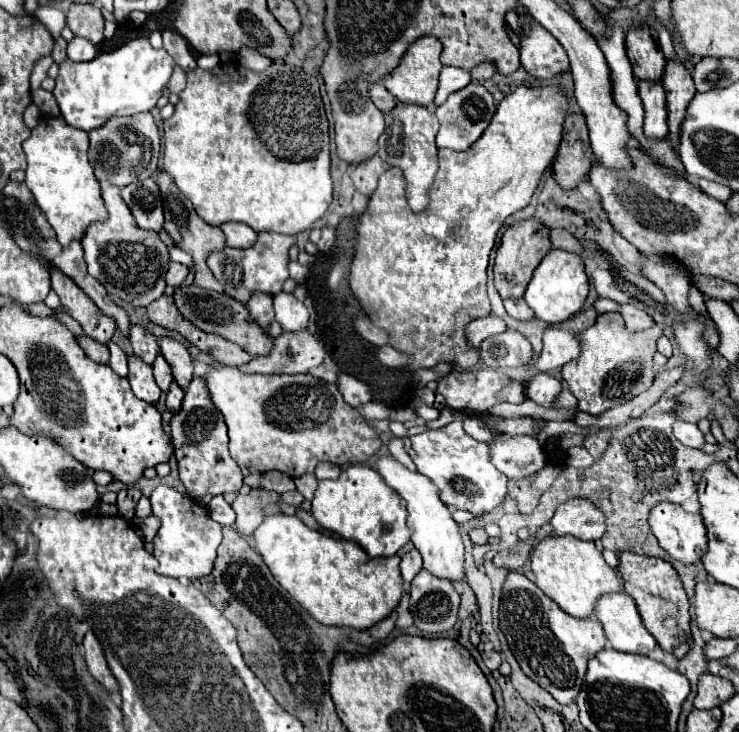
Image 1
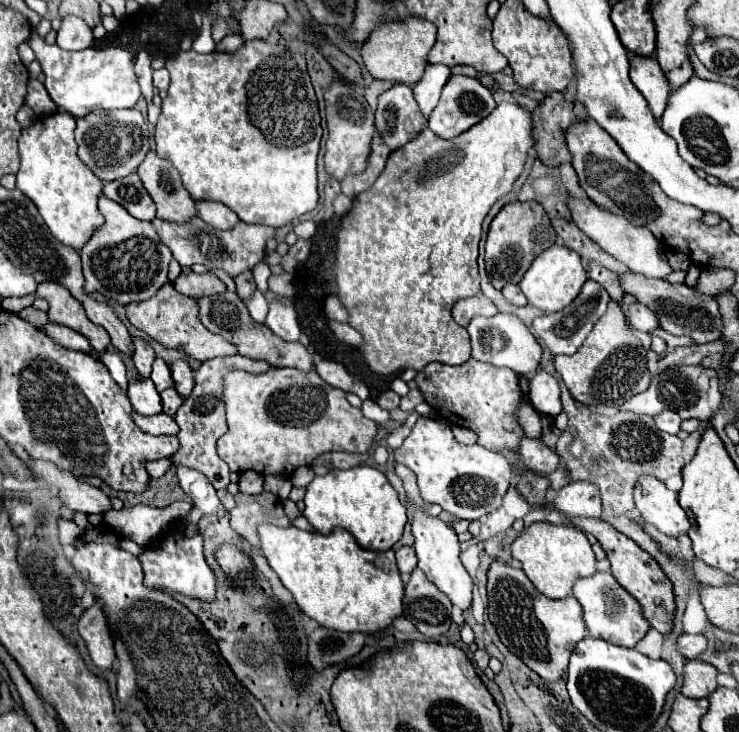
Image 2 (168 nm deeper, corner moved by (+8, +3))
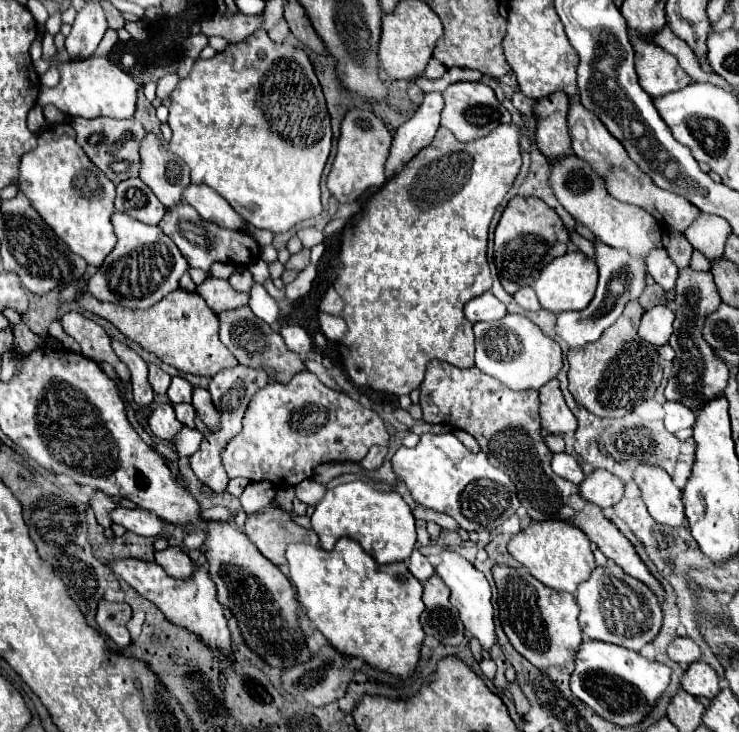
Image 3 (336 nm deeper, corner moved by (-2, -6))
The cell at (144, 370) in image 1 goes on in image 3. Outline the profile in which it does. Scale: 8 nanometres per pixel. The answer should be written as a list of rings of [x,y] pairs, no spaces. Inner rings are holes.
[[[160,403],[160,405],[156,405],[156,407],[152,409],[152,413],[150,413],[150,417],[148,417],[148,425],[150,425],[152,435],[154,435],[156,439],[166,441],[166,443],[174,443],[176,435],[178,435],[180,429],[184,427],[184,425],[176,419],[176,415],[174,415],[174,411],[172,411],[172,405],[168,405],[168,403]]]

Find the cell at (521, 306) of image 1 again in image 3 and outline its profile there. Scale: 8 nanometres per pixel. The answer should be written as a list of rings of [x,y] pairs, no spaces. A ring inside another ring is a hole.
[[[522,287],[522,289],[518,289],[518,291],[514,293],[514,299],[516,299],[516,303],[518,303],[520,307],[524,307],[524,309],[528,309],[528,311],[540,309],[540,301],[538,301],[538,297],[536,297],[536,293],[534,293],[532,287]]]

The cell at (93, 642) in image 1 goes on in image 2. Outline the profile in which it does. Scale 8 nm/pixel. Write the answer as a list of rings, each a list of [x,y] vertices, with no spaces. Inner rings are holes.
[[[94,604],[80,616],[78,632],[86,642],[88,654],[96,664],[96,668],[100,670],[112,668],[116,656],[112,650],[112,636],[108,634],[108,626],[104,622],[104,612],[100,610],[100,606]]]

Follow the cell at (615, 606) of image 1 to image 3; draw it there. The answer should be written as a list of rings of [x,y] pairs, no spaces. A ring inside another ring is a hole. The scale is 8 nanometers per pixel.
[[[612,559],[604,567],[594,567],[590,579],[578,585],[576,601],[580,605],[578,621],[584,635],[598,641],[638,651],[654,641],[662,627],[662,609],[656,595],[640,579],[624,573]]]

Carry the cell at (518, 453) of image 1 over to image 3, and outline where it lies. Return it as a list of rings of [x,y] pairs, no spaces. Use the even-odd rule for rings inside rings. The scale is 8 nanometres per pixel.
[[[556,453],[554,459],[552,459],[552,469],[554,469],[556,475],[572,481],[574,485],[580,485],[584,481],[584,473],[582,473],[580,465],[568,453]]]

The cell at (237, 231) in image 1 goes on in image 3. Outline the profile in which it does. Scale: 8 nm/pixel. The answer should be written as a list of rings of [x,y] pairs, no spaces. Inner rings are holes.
[[[192,183],[188,189],[184,189],[182,197],[200,213],[202,219],[218,223],[218,225],[228,227],[228,229],[240,229],[242,227],[242,219],[226,203],[226,199],[222,195],[218,195],[214,189],[206,187],[202,183],[198,183],[198,185]]]

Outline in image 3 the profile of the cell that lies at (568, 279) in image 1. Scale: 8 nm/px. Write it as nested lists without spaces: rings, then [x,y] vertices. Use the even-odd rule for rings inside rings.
[[[574,251],[574,253],[566,253],[562,257],[556,257],[554,261],[550,261],[550,265],[544,267],[544,271],[540,273],[534,291],[540,299],[540,305],[552,313],[562,313],[562,311],[574,311],[574,309],[584,309],[596,291],[596,281],[598,281],[598,269],[592,257]]]

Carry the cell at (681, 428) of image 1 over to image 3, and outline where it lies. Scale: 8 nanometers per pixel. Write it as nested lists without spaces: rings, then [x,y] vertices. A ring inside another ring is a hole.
[[[666,401],[664,411],[666,411],[664,425],[666,425],[666,429],[670,433],[676,433],[676,431],[686,429],[686,427],[692,427],[694,421],[696,421],[694,413],[686,405],[682,405],[678,401]]]

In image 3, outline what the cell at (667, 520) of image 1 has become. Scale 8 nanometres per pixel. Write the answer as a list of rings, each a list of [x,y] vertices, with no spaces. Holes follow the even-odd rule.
[[[638,465],[634,481],[642,491],[642,499],[650,515],[664,525],[678,527],[684,523],[682,491],[674,485],[672,477],[658,465]]]

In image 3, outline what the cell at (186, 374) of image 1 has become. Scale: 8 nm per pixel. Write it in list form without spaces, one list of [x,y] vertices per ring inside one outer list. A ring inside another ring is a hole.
[[[200,387],[194,389],[192,405],[194,405],[198,417],[204,421],[204,425],[210,427],[210,431],[218,431],[218,427],[220,427],[220,413],[214,407],[214,403],[210,399],[210,393],[206,389],[200,389]]]

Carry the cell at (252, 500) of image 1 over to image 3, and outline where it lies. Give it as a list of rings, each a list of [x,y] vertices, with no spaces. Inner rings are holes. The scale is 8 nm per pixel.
[[[264,507],[254,515],[248,515],[244,533],[258,547],[258,551],[274,565],[284,565],[286,545],[306,543],[318,545],[318,535],[312,529],[304,529],[290,519],[290,513],[274,507]]]

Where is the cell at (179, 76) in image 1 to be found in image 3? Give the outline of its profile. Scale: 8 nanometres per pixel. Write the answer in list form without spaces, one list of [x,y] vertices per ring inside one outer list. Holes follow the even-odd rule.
[[[166,75],[166,77],[162,77],[160,81],[158,81],[158,91],[156,91],[156,97],[160,97],[160,99],[166,99],[172,91],[174,91],[174,87],[178,85],[178,75]]]

